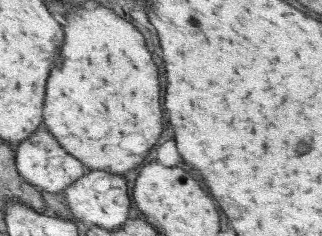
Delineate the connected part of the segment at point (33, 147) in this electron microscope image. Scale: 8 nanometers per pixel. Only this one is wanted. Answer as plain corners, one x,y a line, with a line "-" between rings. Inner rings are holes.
47,129
36,130
33,135
20,142
16,152
16,168
27,183
47,193
63,192
87,172
83,163
67,153
57,141
53,141
53,135

